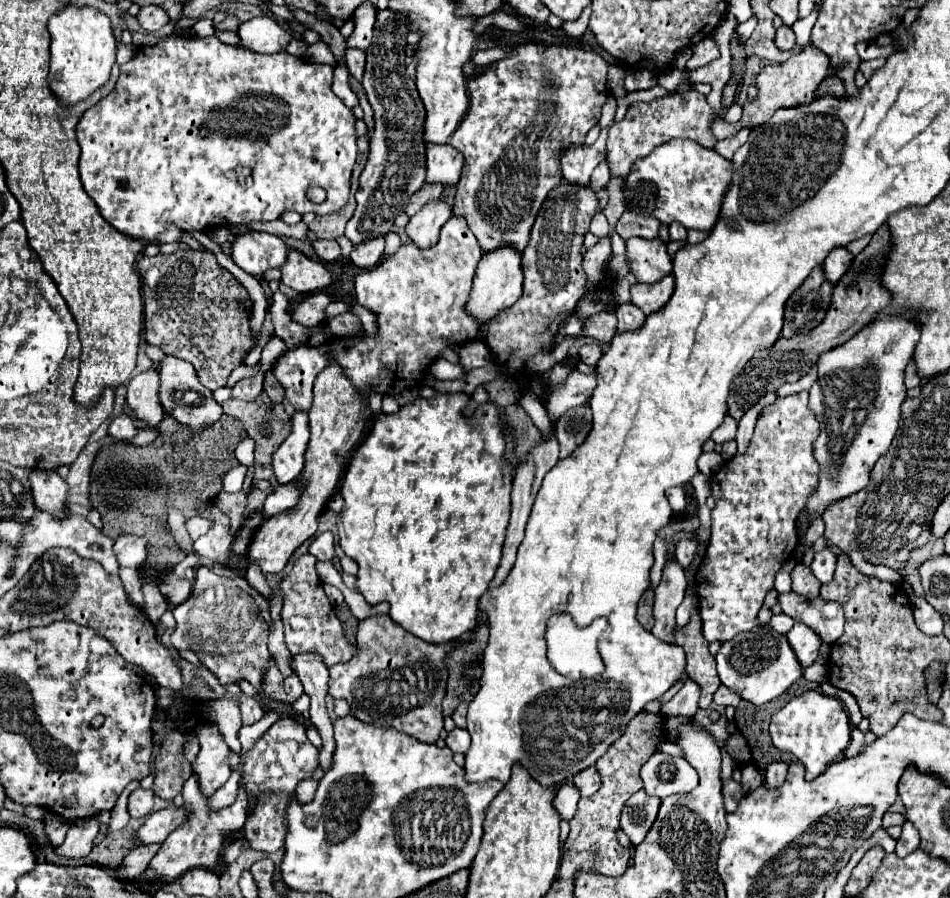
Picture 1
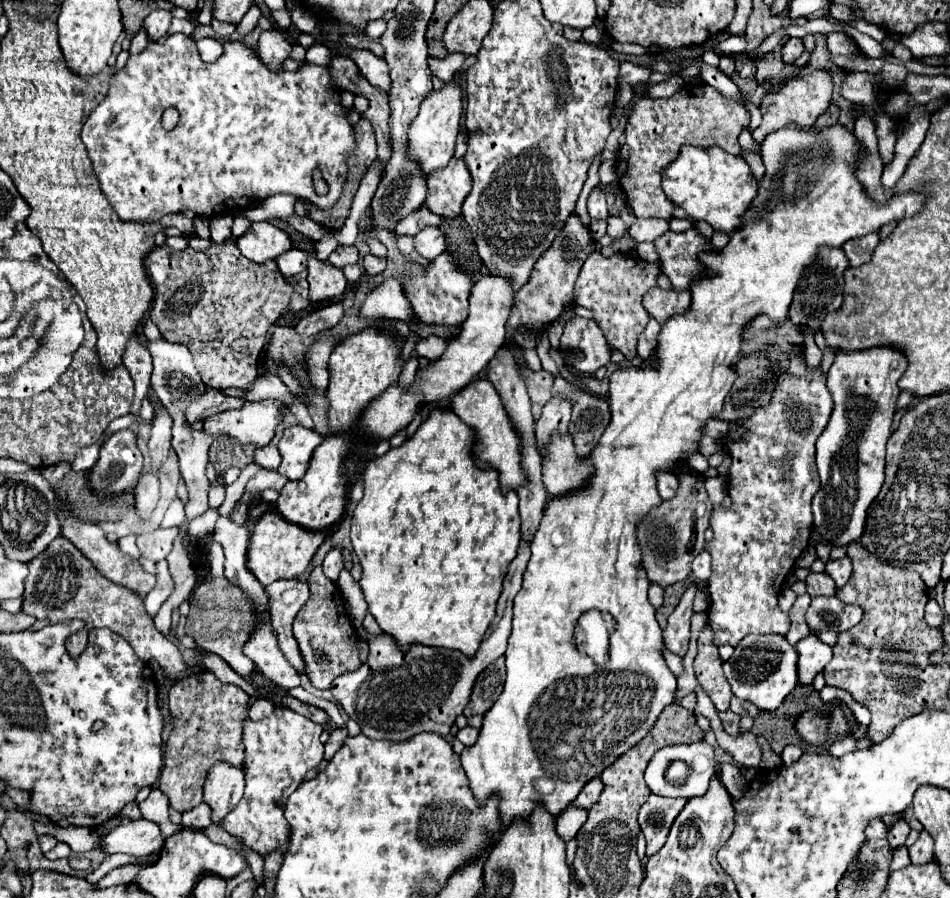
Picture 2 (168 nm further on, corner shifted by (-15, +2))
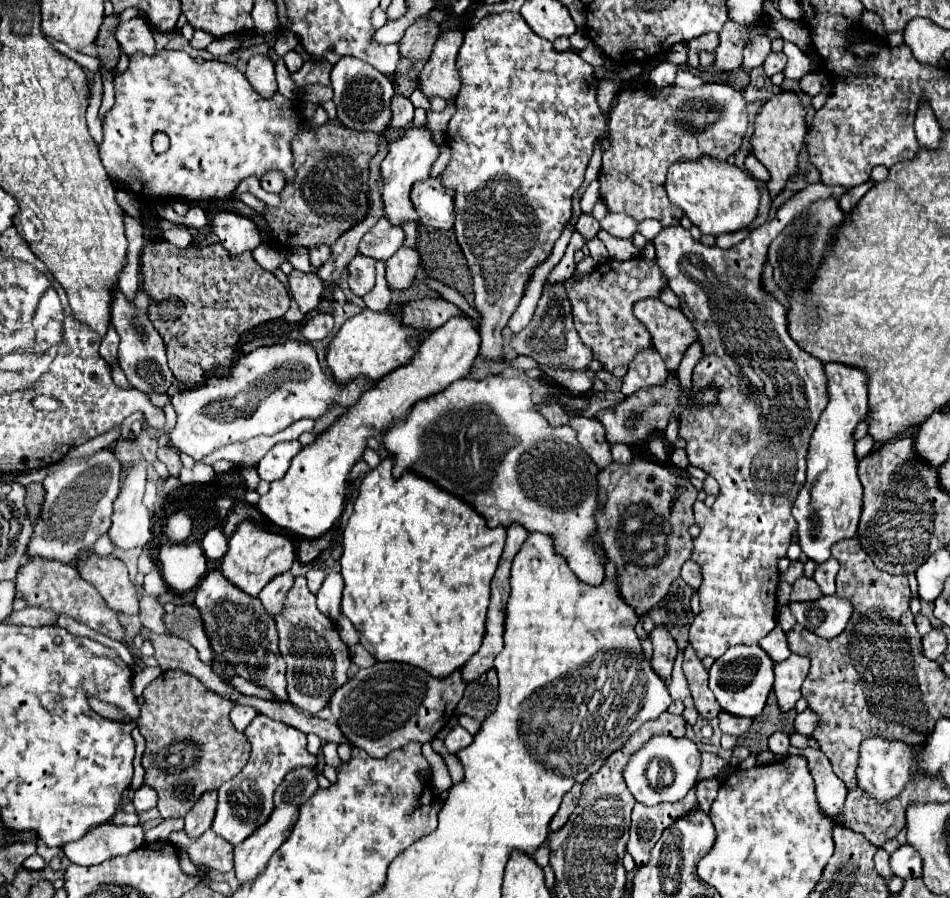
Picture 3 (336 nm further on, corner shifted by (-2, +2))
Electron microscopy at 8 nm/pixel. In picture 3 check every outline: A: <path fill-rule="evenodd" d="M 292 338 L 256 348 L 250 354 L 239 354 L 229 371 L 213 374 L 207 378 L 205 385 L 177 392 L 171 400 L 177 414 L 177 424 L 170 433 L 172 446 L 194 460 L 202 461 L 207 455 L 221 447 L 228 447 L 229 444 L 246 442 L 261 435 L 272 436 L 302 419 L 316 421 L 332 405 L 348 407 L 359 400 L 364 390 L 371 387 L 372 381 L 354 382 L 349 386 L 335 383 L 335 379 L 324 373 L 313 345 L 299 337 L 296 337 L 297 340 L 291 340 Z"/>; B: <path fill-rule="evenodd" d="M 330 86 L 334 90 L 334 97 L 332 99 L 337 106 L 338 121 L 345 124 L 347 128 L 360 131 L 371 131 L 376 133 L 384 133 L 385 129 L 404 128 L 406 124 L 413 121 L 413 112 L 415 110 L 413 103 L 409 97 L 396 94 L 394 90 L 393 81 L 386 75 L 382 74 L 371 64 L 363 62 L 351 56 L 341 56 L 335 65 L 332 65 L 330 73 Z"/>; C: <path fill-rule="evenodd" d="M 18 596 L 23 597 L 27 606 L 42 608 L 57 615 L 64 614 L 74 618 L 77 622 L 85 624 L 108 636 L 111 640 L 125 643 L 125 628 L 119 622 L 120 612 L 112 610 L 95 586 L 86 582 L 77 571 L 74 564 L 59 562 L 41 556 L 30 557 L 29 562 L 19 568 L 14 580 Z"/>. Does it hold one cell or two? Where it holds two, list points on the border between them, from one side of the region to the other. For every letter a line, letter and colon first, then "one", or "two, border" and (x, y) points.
A: one
B: two, border (395, 93), (389, 101), (390, 115), (387, 120), (387, 128)
C: one

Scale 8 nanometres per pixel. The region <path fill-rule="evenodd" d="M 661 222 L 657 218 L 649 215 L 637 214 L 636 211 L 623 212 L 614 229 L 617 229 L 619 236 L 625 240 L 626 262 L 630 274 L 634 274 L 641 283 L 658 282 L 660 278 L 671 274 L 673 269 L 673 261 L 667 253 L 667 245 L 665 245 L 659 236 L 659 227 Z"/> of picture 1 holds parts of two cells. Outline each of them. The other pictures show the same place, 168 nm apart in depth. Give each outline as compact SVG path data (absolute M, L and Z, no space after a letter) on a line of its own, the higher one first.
M636 211L623 212L614 229L617 229L623 240L631 237L640 237L653 240L659 236L661 222L649 215L637 214Z
M631 237L625 240L625 247L629 273L634 274L638 282L658 282L672 273L673 261L667 253L667 245L661 239Z

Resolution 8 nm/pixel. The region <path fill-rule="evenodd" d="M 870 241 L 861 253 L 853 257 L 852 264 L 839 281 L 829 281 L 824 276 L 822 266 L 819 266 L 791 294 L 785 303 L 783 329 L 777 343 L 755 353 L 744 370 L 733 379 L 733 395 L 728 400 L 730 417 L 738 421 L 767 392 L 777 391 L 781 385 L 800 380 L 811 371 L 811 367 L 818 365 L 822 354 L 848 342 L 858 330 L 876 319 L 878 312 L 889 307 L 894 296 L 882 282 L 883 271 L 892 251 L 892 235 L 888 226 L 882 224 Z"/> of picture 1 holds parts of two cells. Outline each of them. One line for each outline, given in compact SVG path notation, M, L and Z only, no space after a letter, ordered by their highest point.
M882 224L871 236L870 241L861 253L853 257L852 264L841 279L834 283L831 303L823 322L807 334L796 334L791 338L780 336L773 347L755 353L744 370L733 379L733 395L728 400L730 417L738 421L743 413L759 402L767 392L777 391L781 385L800 380L811 371L811 367L818 365L822 354L848 342L858 330L862 330L876 319L878 312L889 307L894 296L882 282L883 271L892 251L892 235L888 226Z
M822 266L814 268L805 282L785 303L781 336L807 334L825 319L834 283L825 278Z

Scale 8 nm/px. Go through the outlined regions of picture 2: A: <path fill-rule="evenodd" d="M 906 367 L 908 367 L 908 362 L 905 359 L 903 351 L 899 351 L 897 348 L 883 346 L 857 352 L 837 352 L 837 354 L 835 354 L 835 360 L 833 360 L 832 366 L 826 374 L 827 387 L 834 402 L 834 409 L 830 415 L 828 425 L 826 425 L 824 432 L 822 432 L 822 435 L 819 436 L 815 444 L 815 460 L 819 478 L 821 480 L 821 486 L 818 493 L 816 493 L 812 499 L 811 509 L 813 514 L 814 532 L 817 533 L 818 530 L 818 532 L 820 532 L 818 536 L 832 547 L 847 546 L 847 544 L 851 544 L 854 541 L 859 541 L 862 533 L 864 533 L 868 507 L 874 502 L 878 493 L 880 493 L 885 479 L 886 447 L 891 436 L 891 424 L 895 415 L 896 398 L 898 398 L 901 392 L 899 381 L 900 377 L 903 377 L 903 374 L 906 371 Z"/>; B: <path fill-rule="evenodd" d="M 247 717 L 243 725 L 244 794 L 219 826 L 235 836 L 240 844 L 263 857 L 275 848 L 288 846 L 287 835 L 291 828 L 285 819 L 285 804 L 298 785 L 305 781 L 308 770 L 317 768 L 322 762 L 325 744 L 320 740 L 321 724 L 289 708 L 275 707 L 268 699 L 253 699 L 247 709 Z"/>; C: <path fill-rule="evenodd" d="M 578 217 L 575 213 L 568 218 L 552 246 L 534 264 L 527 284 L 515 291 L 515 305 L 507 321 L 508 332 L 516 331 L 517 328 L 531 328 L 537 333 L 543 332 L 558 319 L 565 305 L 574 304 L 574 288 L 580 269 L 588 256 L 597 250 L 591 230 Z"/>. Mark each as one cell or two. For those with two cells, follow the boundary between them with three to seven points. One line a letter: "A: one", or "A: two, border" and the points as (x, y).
A: one
B: two, border (275, 707), (270, 715), (261, 719), (253, 720), (247, 718)
C: one

